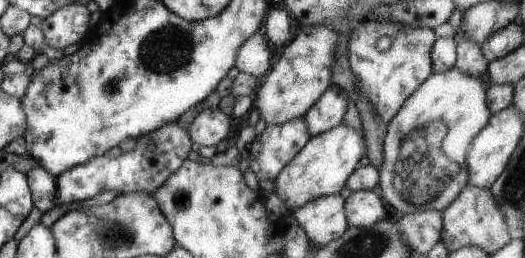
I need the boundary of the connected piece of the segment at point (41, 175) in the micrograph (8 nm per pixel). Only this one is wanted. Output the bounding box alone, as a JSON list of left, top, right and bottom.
[26,167,57,213]

